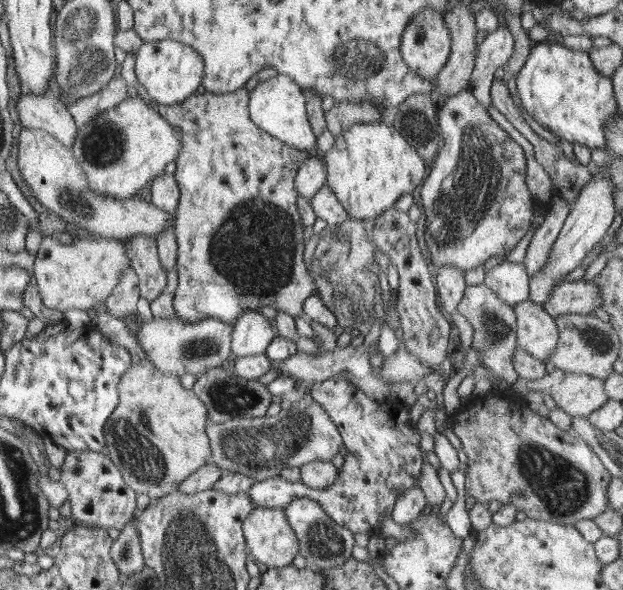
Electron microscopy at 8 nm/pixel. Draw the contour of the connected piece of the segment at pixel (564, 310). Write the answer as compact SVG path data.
M572 281L556 285L548 295L547 301L543 302L543 310L551 317L563 314L592 314L594 308L600 308L601 298L596 286L591 281Z

